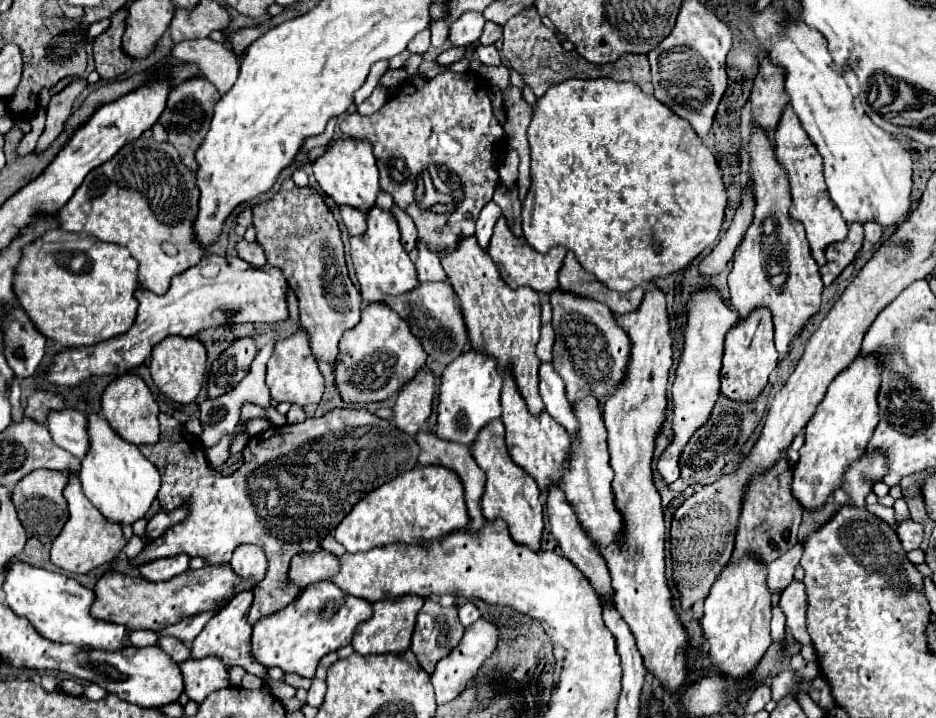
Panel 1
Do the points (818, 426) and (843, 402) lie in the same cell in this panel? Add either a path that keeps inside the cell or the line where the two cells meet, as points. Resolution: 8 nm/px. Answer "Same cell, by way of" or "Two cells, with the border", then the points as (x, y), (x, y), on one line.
Same cell, by way of (830, 422)

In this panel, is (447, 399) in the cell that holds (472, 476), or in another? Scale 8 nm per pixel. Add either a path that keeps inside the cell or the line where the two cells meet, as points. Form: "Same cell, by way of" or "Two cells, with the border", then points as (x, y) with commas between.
Two cells, with the border (435, 430), (436, 434), (440, 438), (443, 438), (444, 440), (461, 442), (462, 444), (466, 444), (466, 446), (470, 447)

